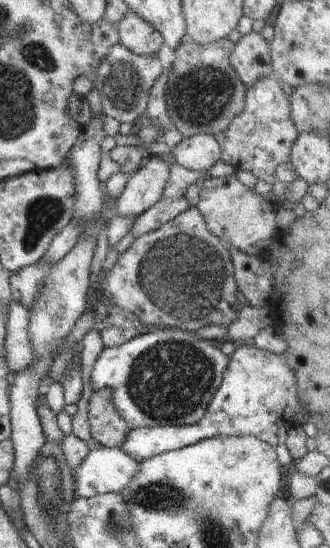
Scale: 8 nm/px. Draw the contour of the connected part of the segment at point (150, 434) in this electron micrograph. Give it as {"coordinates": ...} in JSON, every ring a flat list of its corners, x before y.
{"coordinates":[[255,344,240,346,229,357,221,385,211,399,205,415,197,423,179,427,171,425,135,428,127,433,127,439,120,448,133,459,142,462,156,455,193,445,203,439,247,435,271,445,283,467,291,465,293,457,285,446,287,431,305,414,313,416,309,403,299,397,299,385,293,366,290,368,290,364,285,363,283,354,259,349]]}

